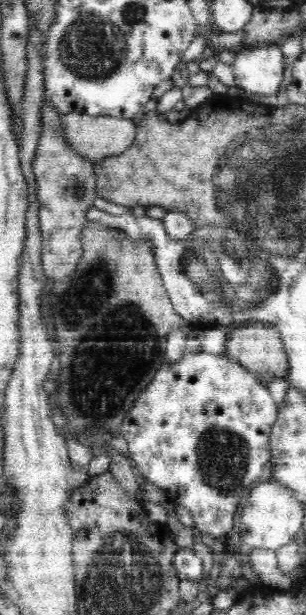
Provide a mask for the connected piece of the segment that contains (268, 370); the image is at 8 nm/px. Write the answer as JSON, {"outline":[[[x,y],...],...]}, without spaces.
{"outline":[[[255,322],[255,324],[240,324],[233,327],[228,333],[224,355],[238,363],[241,369],[249,369],[262,379],[271,376],[286,378],[290,369],[285,347],[280,332],[273,324]]]}

